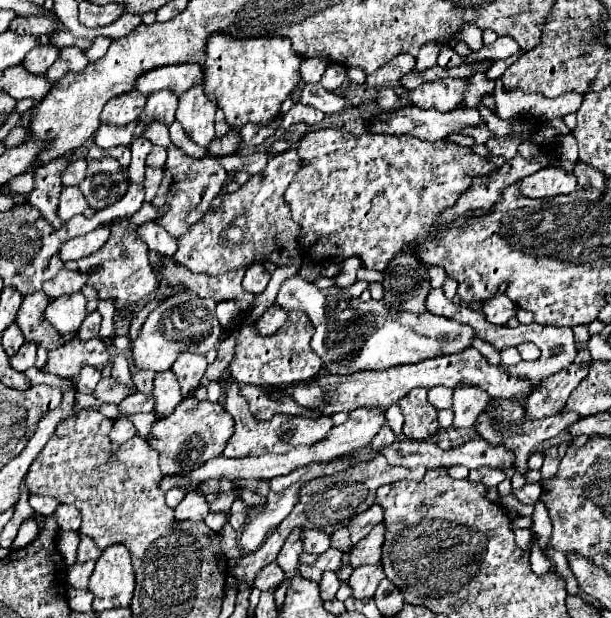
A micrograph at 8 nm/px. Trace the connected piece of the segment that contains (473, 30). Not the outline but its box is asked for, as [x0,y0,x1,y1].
[447,24,483,52]

